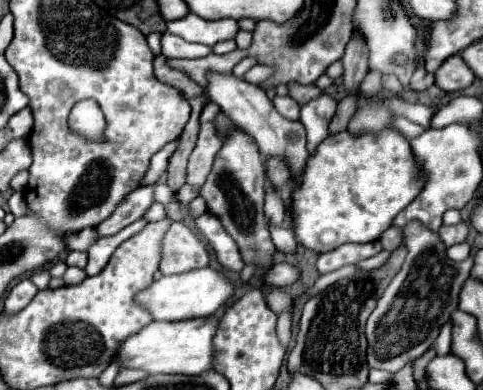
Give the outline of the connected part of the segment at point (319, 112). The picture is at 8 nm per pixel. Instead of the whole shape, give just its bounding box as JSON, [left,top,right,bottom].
[301,93,337,155]

